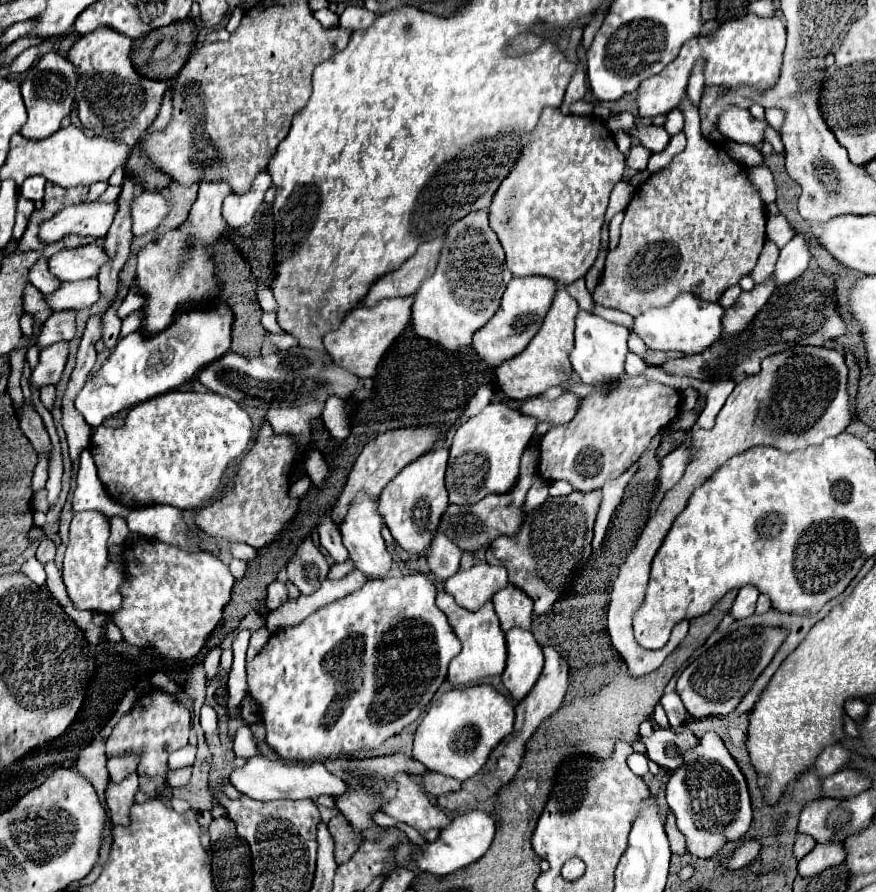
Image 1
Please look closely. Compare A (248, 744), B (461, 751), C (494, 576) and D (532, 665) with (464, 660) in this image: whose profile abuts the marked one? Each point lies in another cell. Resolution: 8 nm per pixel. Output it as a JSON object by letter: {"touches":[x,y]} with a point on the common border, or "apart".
{"A":"apart","B":{"touches":[466,686]},"C":{"touches":[463,606]},"D":{"touches":[506,653]}}

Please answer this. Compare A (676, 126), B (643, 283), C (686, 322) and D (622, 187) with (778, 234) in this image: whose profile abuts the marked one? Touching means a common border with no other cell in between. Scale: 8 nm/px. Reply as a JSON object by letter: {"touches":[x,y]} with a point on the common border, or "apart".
{"A":"apart","B":{"touches":[765,227]},"C":"apart","D":"apart"}

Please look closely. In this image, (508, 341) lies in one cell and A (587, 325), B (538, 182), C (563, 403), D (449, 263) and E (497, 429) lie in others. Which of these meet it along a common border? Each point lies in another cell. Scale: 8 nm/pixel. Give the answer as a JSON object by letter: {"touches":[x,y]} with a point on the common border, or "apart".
{"A":"apart","B":{"touches":[540,276]},"C":"apart","D":{"touches":[493,314]},"E":"apart"}

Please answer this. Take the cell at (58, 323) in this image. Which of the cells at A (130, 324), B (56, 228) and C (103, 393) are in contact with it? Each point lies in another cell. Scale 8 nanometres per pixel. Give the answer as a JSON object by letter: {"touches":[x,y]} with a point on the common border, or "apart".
{"A":"apart","B":"apart","C":"apart"}

